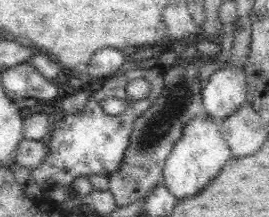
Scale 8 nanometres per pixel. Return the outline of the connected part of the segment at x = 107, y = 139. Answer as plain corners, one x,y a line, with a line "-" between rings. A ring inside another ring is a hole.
151,68
147,72
142,69
136,70
134,74
122,72
122,74
112,75
110,78
100,82
100,87
94,92
90,92
89,97
83,106
83,109
77,114
65,114
61,120
53,121
47,143
47,155
44,162
32,171
32,178
37,182
39,187
48,187
58,184
70,191
71,183
78,176
88,176
88,174
100,174
100,176
108,175
114,172
122,158
124,158
124,150
128,148
128,142
132,132
132,124
138,116
142,116
145,110
151,107
156,96
162,92
162,72
163,68
-
145,75
150,81
151,94
142,98
142,100
134,100
126,95
126,87
128,80
132,80
-
109,96
120,97
127,100
128,110
120,116
108,116
102,110
100,102

